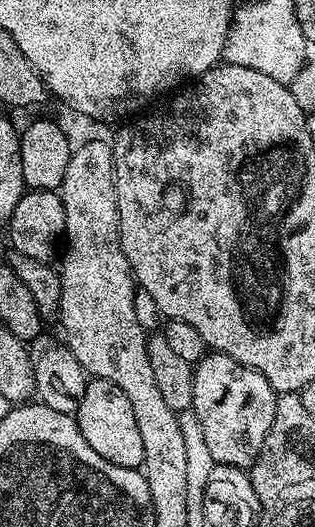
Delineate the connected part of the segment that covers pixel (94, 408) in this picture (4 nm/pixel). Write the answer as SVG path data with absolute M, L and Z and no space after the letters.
M95 377L89 378L86 393L82 393L80 408L76 410L75 421L82 429L82 437L110 465L119 467L143 468L142 433L138 433L138 420L134 418L134 405L130 405L130 397L114 385L114 381L106 381Z

